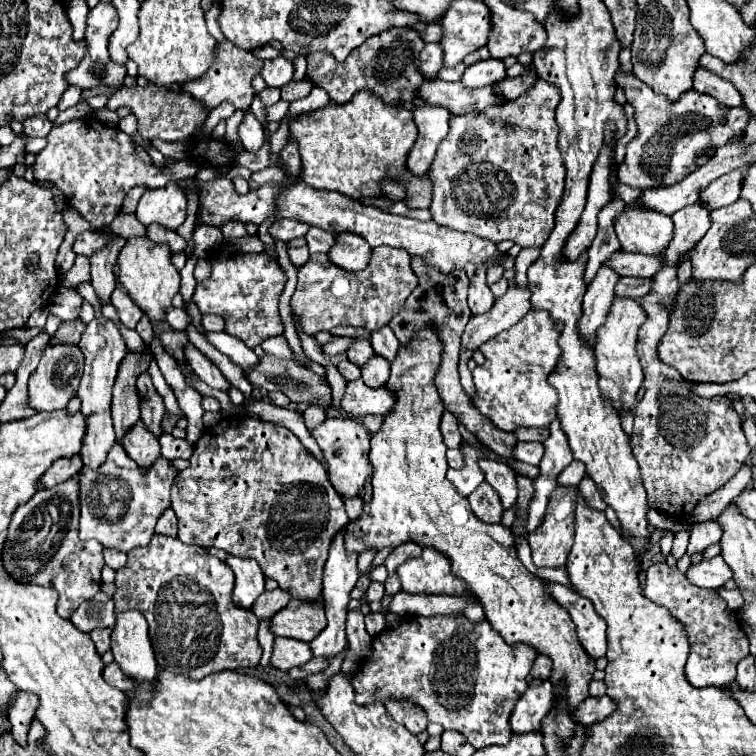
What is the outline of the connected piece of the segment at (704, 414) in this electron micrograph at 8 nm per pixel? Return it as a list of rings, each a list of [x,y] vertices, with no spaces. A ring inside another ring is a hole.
[[[700,203],[688,205],[672,215],[674,237],[664,251],[664,271],[652,277],[652,289],[638,303],[646,311],[646,321],[638,331],[640,365],[644,369],[644,397],[634,409],[634,433],[630,439],[632,453],[640,465],[642,481],[648,491],[652,509],[686,521],[694,505],[732,479],[750,455],[750,445],[742,431],[742,421],[726,397],[700,399],[688,391],[680,373],[658,359],[658,343],[668,327],[668,305],[678,293],[676,267],[678,261],[704,237],[710,227],[710,211]],[[676,429],[676,431],[674,431]],[[684,439],[684,441],[682,441]]]

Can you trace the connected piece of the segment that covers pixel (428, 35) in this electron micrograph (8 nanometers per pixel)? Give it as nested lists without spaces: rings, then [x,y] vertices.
[[[428,23],[426,29],[420,33],[424,43],[438,43],[440,41],[440,25],[438,23]]]

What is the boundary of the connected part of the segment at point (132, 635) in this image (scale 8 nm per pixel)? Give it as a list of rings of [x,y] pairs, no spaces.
[[[140,611],[116,613],[110,645],[114,659],[128,677],[134,677],[136,683],[154,681],[158,665],[148,637],[148,623]]]

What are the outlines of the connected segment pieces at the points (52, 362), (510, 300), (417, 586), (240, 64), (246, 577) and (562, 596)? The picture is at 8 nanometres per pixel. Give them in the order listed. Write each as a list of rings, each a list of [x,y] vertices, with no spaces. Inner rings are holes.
[[[56,343],[42,351],[42,359],[36,367],[36,371],[30,377],[30,407],[36,411],[54,411],[54,409],[66,409],[72,395],[76,395],[80,385],[80,371],[84,369],[84,355],[80,353],[78,345],[68,343]]]
[[[508,287],[508,291],[494,301],[492,311],[484,315],[474,315],[468,321],[466,331],[462,335],[462,347],[478,349],[482,343],[496,337],[500,331],[518,323],[532,307],[528,303],[528,295],[532,295],[528,287]]]
[[[426,547],[420,557],[402,563],[398,575],[406,593],[462,595],[468,591],[466,585],[452,575],[450,561],[432,547]]]
[[[224,41],[224,43],[216,45],[216,65],[212,65],[200,79],[192,79],[192,81],[184,83],[182,89],[188,95],[192,95],[208,111],[218,107],[224,101],[236,105],[238,109],[246,109],[246,107],[250,107],[252,97],[254,97],[254,89],[252,89],[250,81],[254,75],[260,73],[260,67],[262,67],[262,59],[256,59],[252,53],[236,47],[230,41]]]
[[[228,555],[228,559],[224,563],[232,569],[232,573],[236,577],[232,601],[242,609],[250,609],[252,603],[258,599],[258,595],[264,593],[262,569],[258,567],[258,563],[254,559],[246,559],[246,557]]]
[[[542,581],[542,583],[546,585],[546,591],[570,613],[576,625],[578,641],[584,647],[584,651],[588,651],[592,659],[604,657],[606,655],[606,623],[600,615],[596,615],[592,603],[580,593],[564,585],[550,583],[550,581]]]

